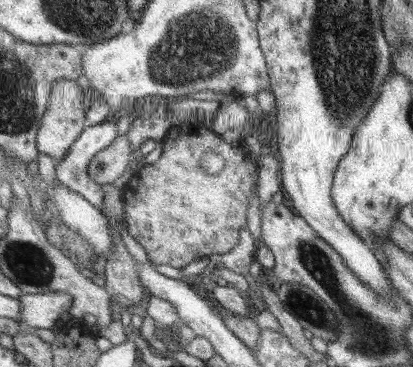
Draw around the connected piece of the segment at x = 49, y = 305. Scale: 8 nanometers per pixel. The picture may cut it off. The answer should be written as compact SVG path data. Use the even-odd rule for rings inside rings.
M63 292L51 294L21 294L17 302L23 308L21 314L21 328L35 328L35 330L51 330L57 320L61 320L63 312L69 312L73 300Z

